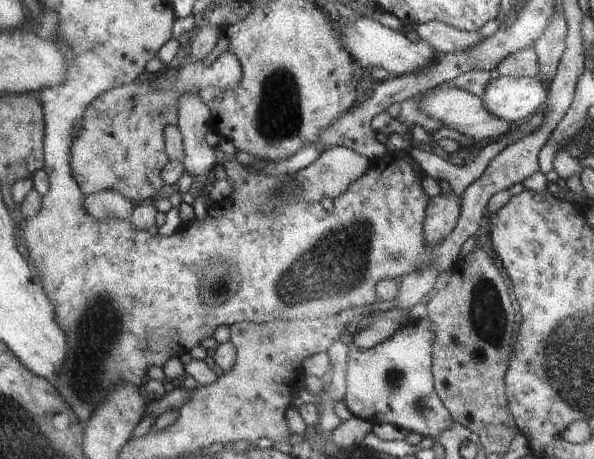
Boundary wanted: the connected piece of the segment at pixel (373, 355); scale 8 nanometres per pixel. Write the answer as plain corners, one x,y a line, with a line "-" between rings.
417,320
407,323
387,342
380,343
371,349
359,349
349,345
349,365
347,365
346,395
344,402
355,417
366,419
373,425
391,423
411,433
418,433
440,443
440,436
455,423
444,401
437,394
434,374
432,373
432,342
435,332
429,322

